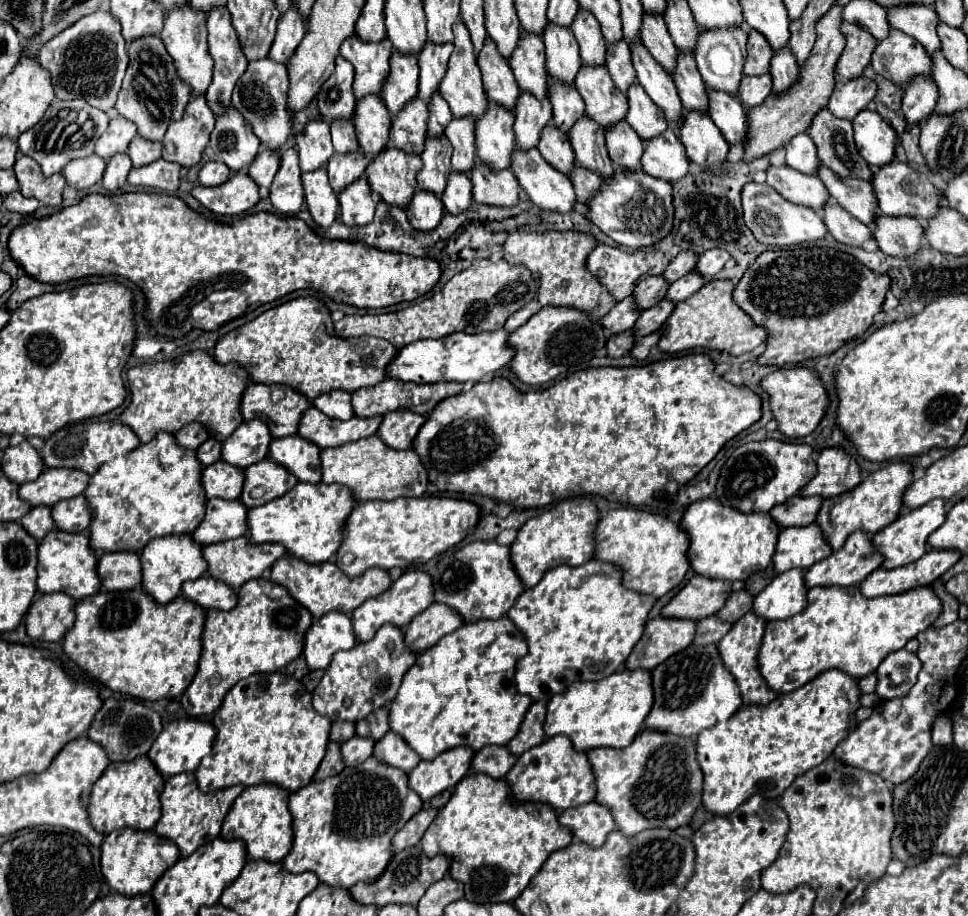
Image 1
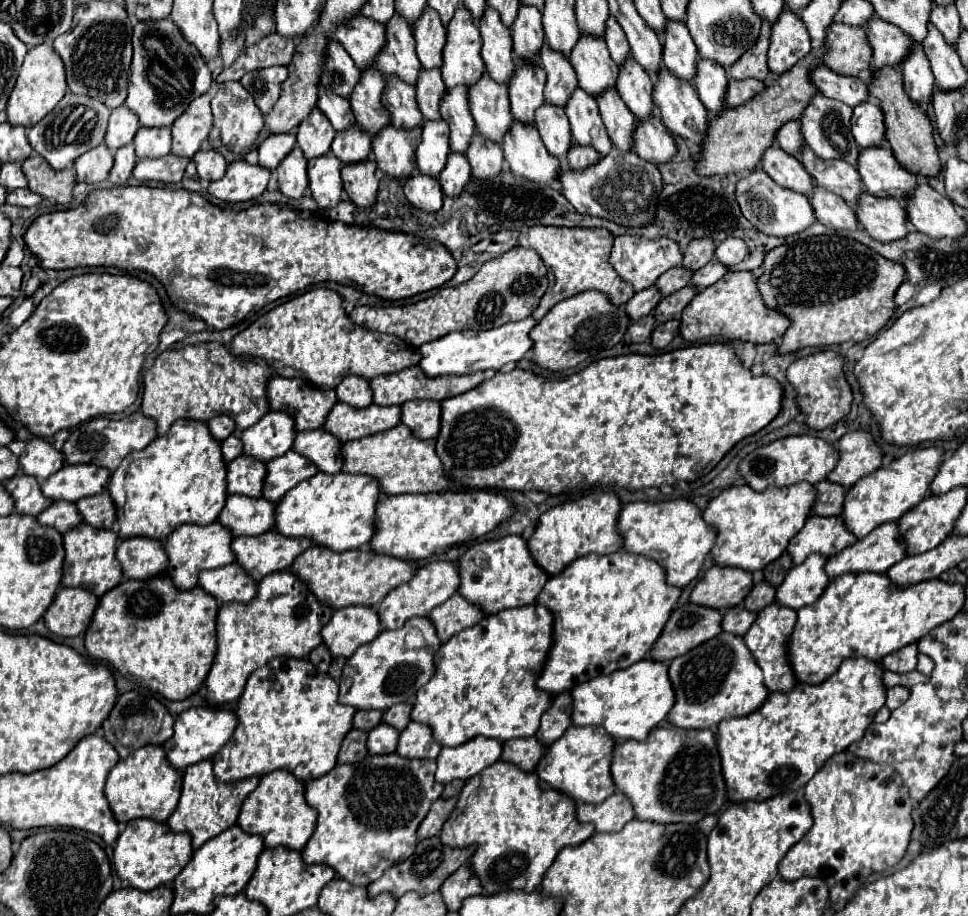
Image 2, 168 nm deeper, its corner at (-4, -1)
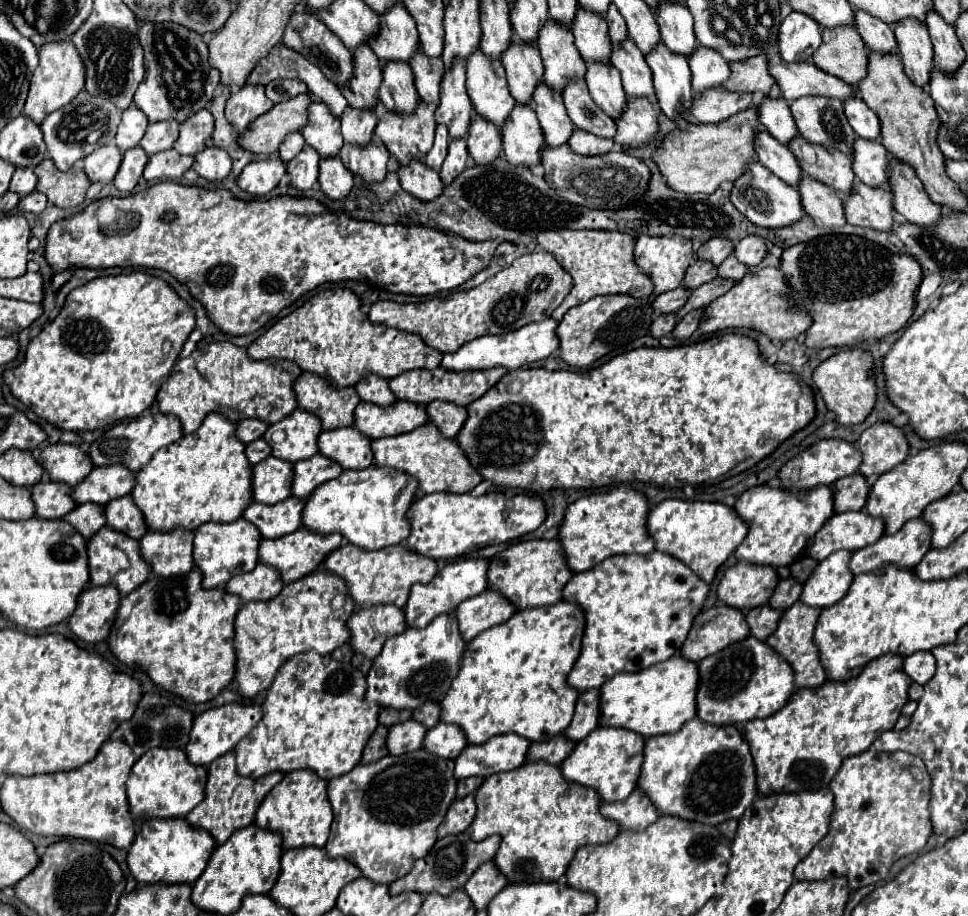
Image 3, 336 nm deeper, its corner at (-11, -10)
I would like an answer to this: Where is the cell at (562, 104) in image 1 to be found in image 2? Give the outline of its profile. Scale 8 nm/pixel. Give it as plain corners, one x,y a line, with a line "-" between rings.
543,43
539,61
547,71
547,85
545,85
545,99
553,105
565,107
565,99
573,93
573,87
577,87
577,73
569,59
561,55
559,51
553,51
547,43

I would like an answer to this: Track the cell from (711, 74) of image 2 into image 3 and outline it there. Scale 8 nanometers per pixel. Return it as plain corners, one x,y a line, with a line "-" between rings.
698,46
698,52
688,58
688,64
692,70
692,88
696,94
722,86
722,82
728,80
730,74
726,60
718,52
702,46

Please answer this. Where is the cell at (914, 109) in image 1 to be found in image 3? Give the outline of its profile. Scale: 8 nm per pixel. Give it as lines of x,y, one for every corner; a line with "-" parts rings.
904,20
894,28
898,40
898,54
904,64
906,76
912,84
926,88
932,72
932,42
924,24
916,20

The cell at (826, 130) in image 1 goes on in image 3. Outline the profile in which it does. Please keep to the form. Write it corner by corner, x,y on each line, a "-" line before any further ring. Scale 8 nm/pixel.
804,96
794,100
790,110
802,138
806,138
812,144
836,148
852,156
856,132
852,132
852,126
844,116
844,106
840,100
822,96

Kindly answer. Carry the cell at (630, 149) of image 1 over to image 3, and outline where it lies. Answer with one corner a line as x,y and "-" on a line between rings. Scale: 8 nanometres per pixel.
588,64
586,84
594,102
608,116
618,120
626,108
626,92
620,82
620,72
612,64

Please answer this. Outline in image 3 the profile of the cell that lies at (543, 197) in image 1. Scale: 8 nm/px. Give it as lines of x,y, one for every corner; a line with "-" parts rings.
516,104
508,122
502,128
502,142
504,142
502,150
504,150
510,164
524,166
524,168
540,166
540,152
544,148
544,134
540,132
540,122
536,120
536,112
530,106

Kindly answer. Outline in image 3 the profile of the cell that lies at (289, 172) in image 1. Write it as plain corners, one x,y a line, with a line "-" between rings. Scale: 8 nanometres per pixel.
304,146
302,152
286,164
286,172
290,174
290,184
296,190
310,190
318,180
318,162
320,156
314,148

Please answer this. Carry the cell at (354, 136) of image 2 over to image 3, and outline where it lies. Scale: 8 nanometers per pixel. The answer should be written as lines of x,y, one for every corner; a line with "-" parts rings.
348,108
342,116
342,136
346,144
352,146
366,146
372,142
374,128
376,128
376,112
374,110
356,110

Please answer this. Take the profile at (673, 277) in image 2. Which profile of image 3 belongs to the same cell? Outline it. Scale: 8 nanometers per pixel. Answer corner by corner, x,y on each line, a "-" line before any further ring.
696,260
688,270
686,270
686,276
684,276
684,288
688,290
696,290
698,286
710,282
716,278
716,266
708,264
708,262
702,262
702,260

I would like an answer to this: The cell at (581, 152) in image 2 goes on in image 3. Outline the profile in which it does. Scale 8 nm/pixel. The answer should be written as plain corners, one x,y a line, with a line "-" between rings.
574,130
572,138
568,140
568,146
580,154
580,156
602,156
602,154
608,154
612,152
614,148
614,142
612,140
604,140
604,138
598,138
590,132
582,132
582,130

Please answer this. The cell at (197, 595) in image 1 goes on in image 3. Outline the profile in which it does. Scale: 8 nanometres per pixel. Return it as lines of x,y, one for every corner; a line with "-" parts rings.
258,564
252,572
234,576
226,584
226,592
238,596
242,602
252,602
252,600
270,600
280,590
284,584
280,584
280,576
274,568
268,568
264,564

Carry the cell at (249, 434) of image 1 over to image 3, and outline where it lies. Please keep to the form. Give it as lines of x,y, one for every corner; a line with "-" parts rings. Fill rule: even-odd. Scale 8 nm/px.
294,410
284,420
272,424
262,438
268,440
272,456
286,462
298,462
318,454
316,442
320,432
322,428
316,416
304,410
-
276,432
282,434
282,438
276,436

